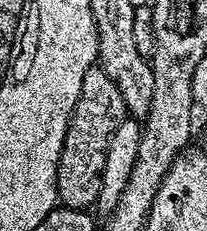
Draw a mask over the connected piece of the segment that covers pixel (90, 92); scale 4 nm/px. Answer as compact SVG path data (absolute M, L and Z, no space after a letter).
M98 66L85 70L85 78L81 82L81 94L77 98L77 106L67 127L55 175L59 204L62 207L87 210L98 205L101 174L105 170L105 154L109 150L109 138L113 138L113 130L117 130L117 126L127 115L125 98L121 98L117 82L113 82L113 78L109 78L109 74L105 74L105 70Z

